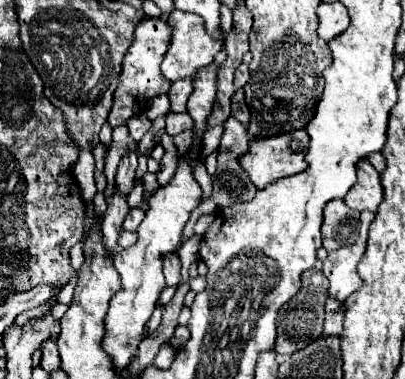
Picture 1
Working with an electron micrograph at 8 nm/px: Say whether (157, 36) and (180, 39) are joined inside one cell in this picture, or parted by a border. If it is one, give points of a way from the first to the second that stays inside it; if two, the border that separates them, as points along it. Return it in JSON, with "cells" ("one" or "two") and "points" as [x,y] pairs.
{"cells":"two","points":[[167,22],[168,28],[171,28],[170,41],[168,42],[168,49],[164,54],[160,70],[165,79],[171,83]]}

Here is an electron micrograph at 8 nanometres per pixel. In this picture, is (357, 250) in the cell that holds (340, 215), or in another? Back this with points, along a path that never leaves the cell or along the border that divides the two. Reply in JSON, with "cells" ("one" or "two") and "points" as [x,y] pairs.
{"cells":"two","points":[[329,252],[356,243],[356,238],[359,238],[360,231],[360,212]]}

